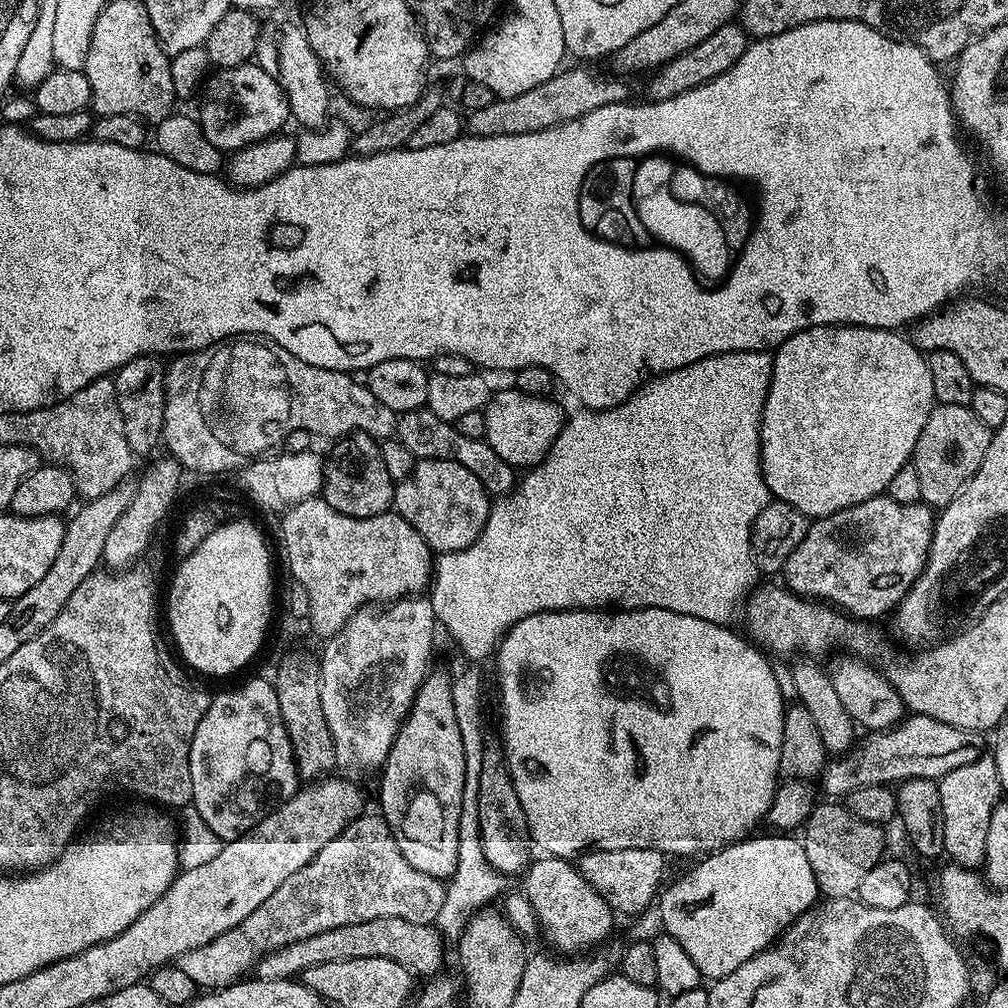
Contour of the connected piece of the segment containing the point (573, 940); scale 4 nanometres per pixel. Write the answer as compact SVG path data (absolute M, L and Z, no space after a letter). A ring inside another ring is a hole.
M547 854L533 859L523 873L522 895L534 906L534 914L540 923L539 935L549 944L549 949L560 954L587 954L603 945L612 932L614 909L608 905L582 878L579 867L572 860Z

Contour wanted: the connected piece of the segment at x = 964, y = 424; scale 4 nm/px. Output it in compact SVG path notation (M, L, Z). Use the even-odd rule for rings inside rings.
M937 403L930 418L926 418L926 426L922 426L922 434L910 461L918 470L918 483L922 489L920 500L933 510L945 508L954 502L966 482L974 478L978 466L982 466L982 458L986 458L992 434L993 429L986 427L969 405Z

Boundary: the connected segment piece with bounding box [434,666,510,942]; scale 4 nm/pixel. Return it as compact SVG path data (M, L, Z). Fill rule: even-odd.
M468 666L465 672L455 673L452 681L454 718L458 718L460 723L462 750L466 754L466 778L464 779L464 801L460 815L458 866L456 872L447 881L442 910L438 910L438 918L434 921L434 926L440 931L440 935L452 942L459 941L469 920L486 905L489 905L486 903L490 900L497 899L496 901L499 901L502 894L509 891L508 884L510 884L509 877L494 870L490 866L490 862L486 862L482 850L482 838L478 824L478 770L482 770L482 754L486 737L484 737L483 730L480 729L480 687L483 686L484 680L476 668L479 667Z

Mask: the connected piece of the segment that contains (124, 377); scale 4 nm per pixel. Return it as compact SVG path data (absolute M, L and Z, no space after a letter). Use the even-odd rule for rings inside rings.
M139 356L126 366L119 368L114 374L116 381L116 397L118 410L122 414L122 430L126 430L126 443L130 445L133 457L151 457L157 447L162 444L164 435L164 407L166 394L164 393L164 374L166 364L158 356Z

